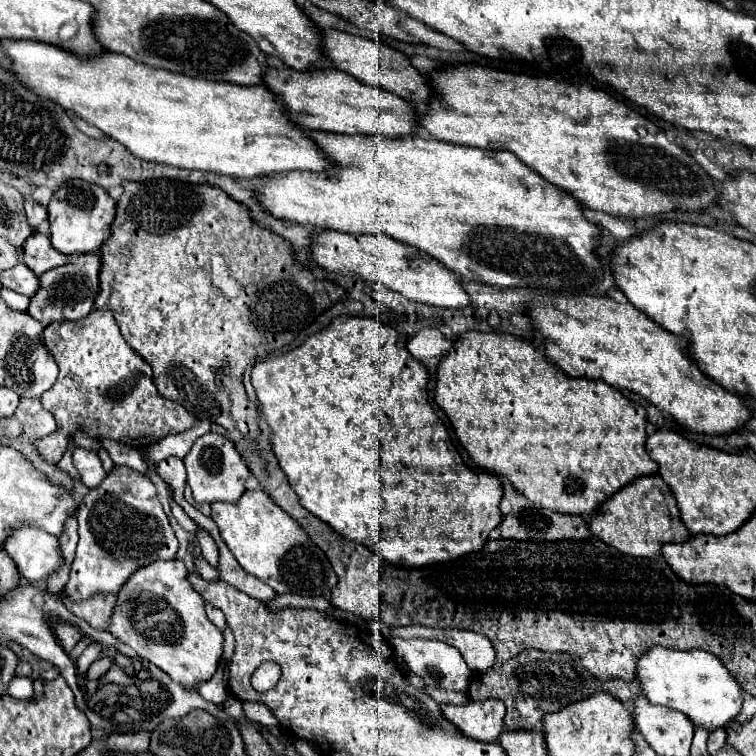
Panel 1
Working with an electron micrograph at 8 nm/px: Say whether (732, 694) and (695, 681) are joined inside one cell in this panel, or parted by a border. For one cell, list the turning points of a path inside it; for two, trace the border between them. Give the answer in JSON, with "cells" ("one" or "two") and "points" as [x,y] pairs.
{"cells":"one","points":[[732,693]]}

